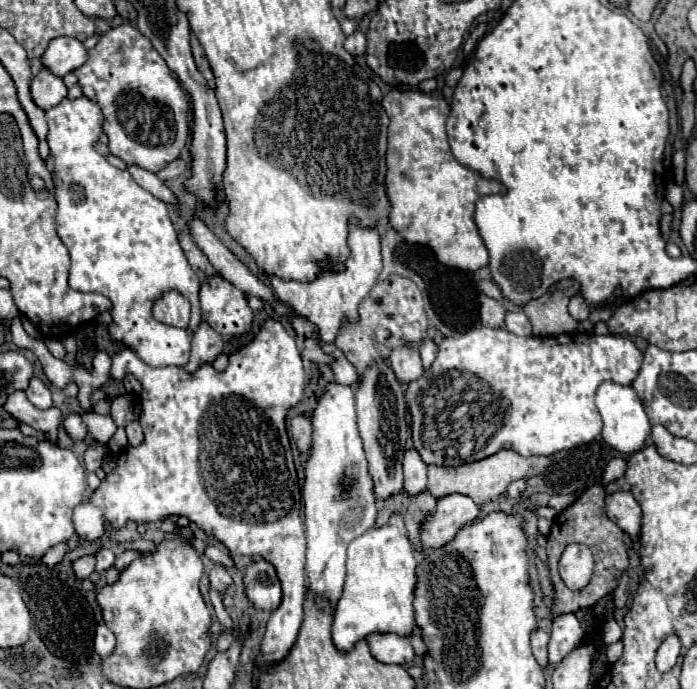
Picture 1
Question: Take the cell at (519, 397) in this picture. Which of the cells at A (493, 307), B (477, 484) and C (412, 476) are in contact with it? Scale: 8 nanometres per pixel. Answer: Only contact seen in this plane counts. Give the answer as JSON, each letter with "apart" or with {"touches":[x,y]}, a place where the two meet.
{"A":{"touches":[495,327]},"B":{"touches":[487,457]},"C":{"touches":[420,456]}}

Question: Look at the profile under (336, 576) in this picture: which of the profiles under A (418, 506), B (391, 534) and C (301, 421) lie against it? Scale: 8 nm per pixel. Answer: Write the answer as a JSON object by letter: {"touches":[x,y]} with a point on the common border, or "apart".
{"A":{"touches":[376,514]},"B":{"touches":[346,561]},"C":{"touches":[311,436]}}

